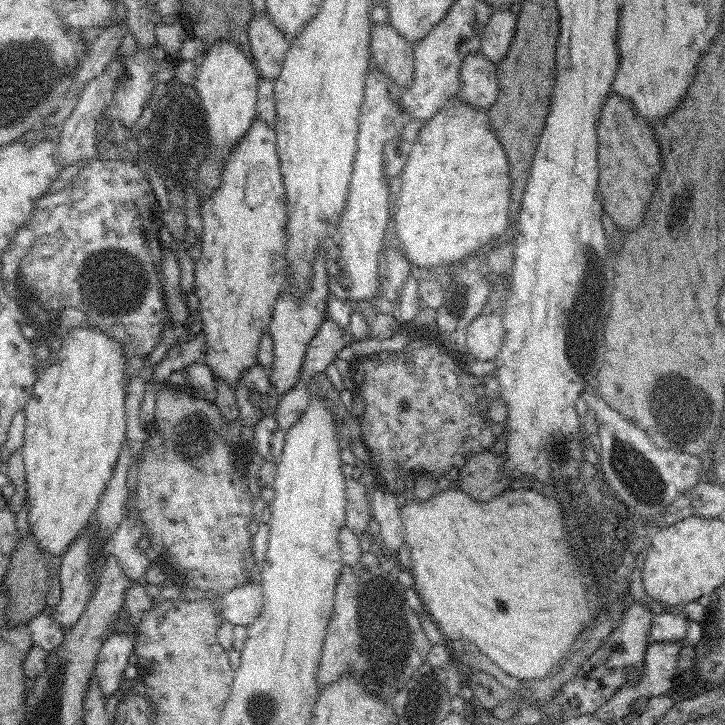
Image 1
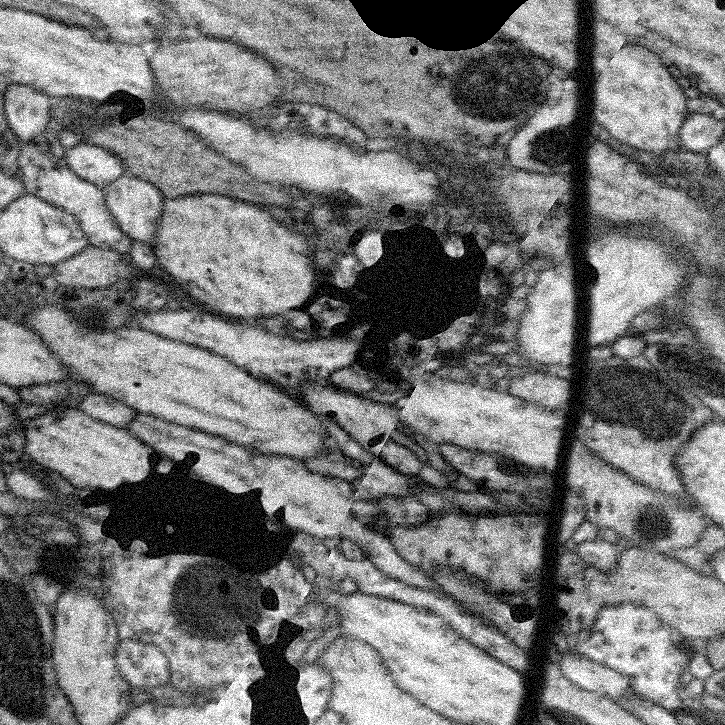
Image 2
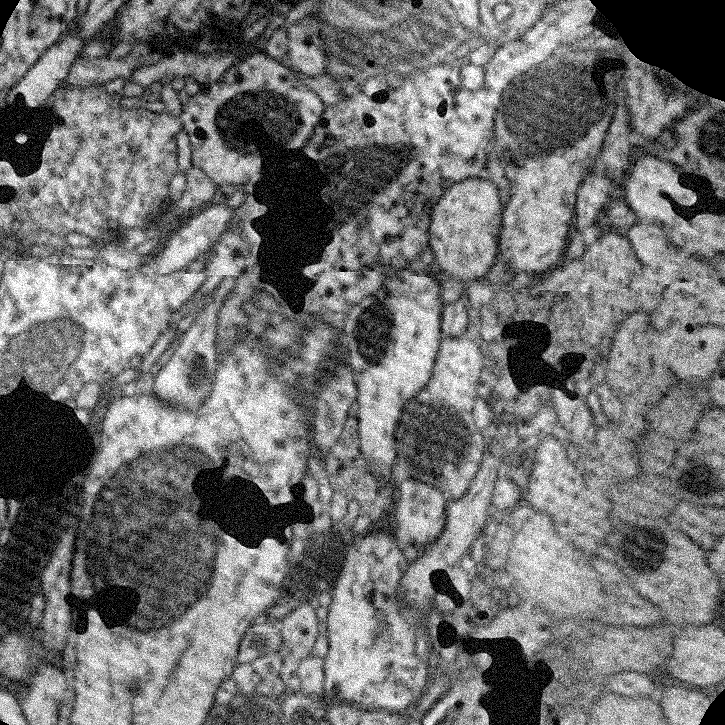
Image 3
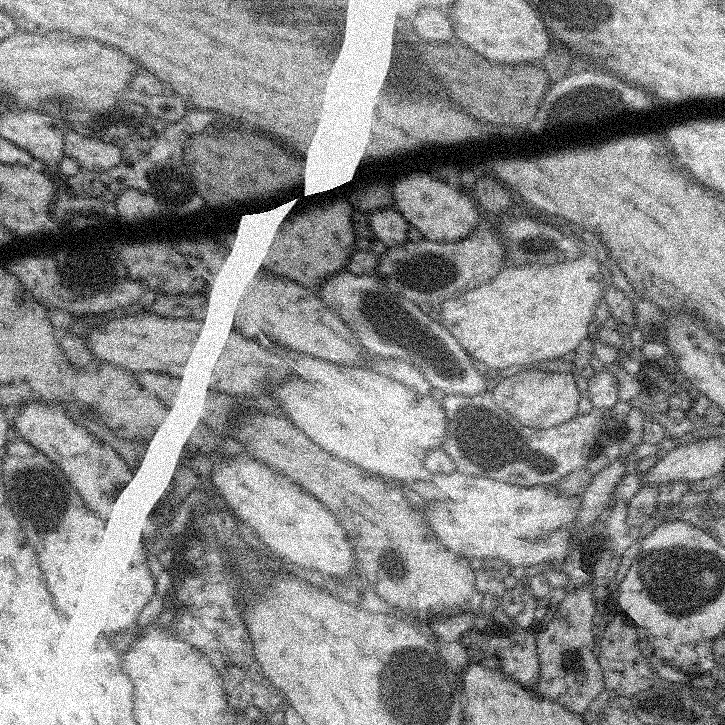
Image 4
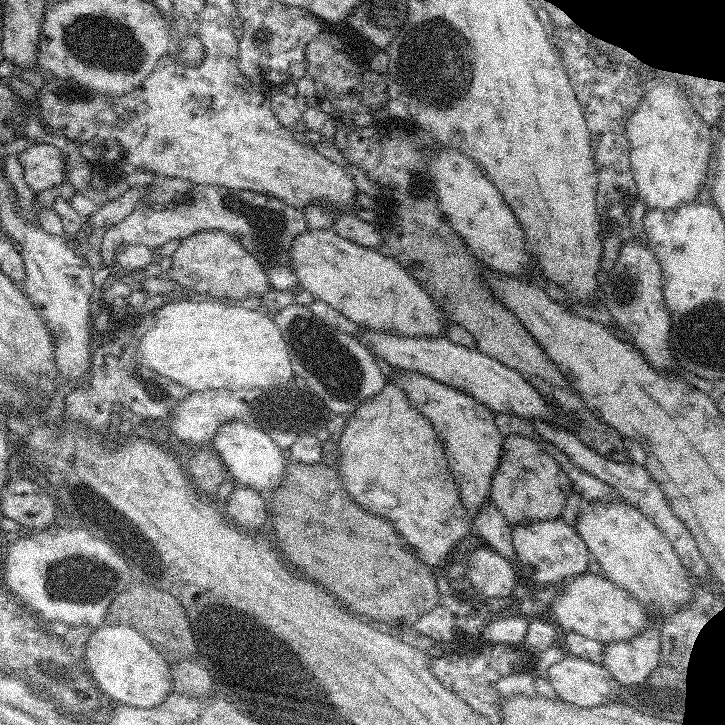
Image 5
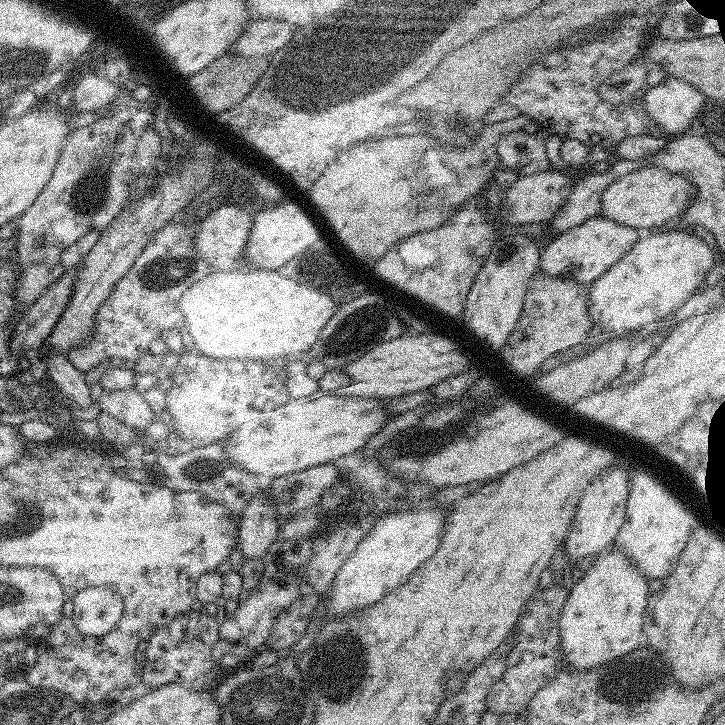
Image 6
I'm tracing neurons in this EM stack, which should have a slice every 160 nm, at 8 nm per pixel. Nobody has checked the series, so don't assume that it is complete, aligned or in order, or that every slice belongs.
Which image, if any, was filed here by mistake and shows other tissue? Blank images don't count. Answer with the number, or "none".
3

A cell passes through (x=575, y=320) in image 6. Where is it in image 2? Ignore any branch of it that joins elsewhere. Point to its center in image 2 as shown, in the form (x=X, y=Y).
(x=98, y=267)

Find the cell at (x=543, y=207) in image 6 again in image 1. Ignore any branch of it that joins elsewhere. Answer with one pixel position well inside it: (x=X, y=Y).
(x=478, y=84)

